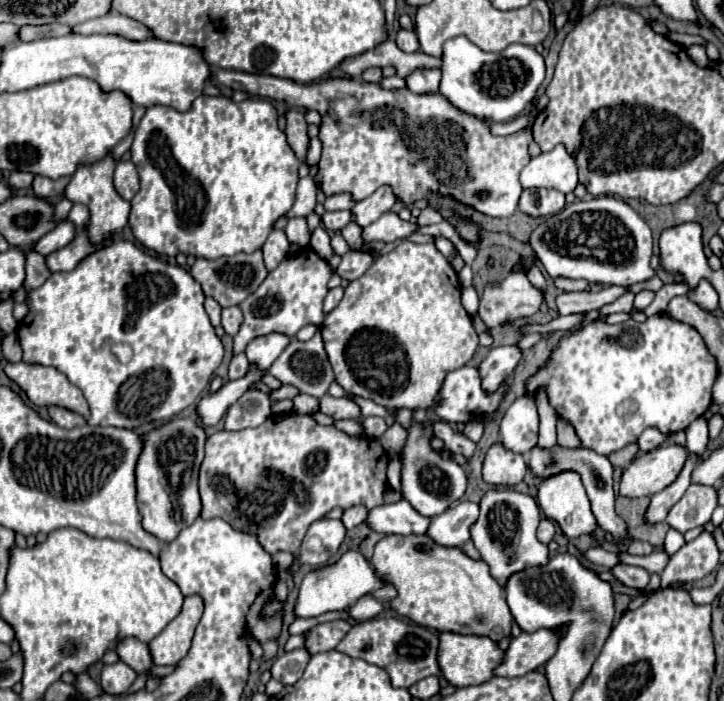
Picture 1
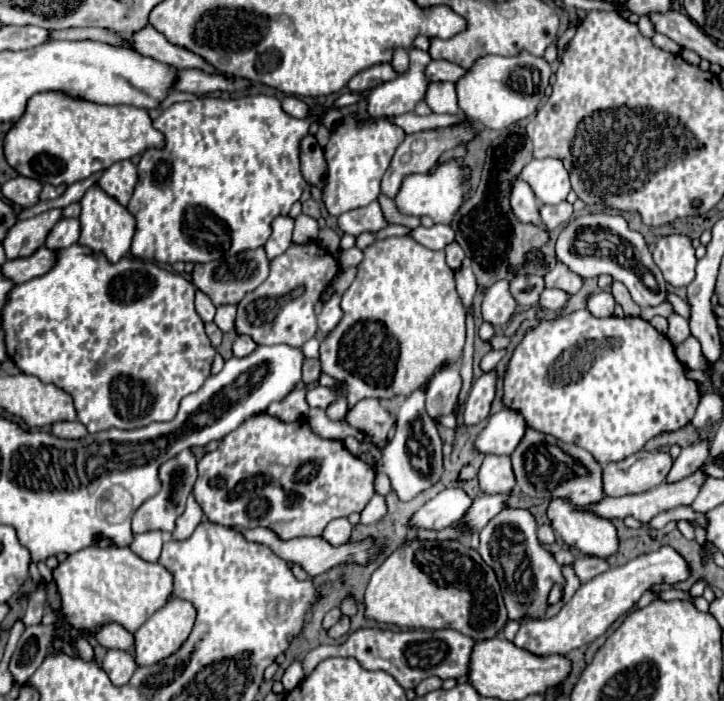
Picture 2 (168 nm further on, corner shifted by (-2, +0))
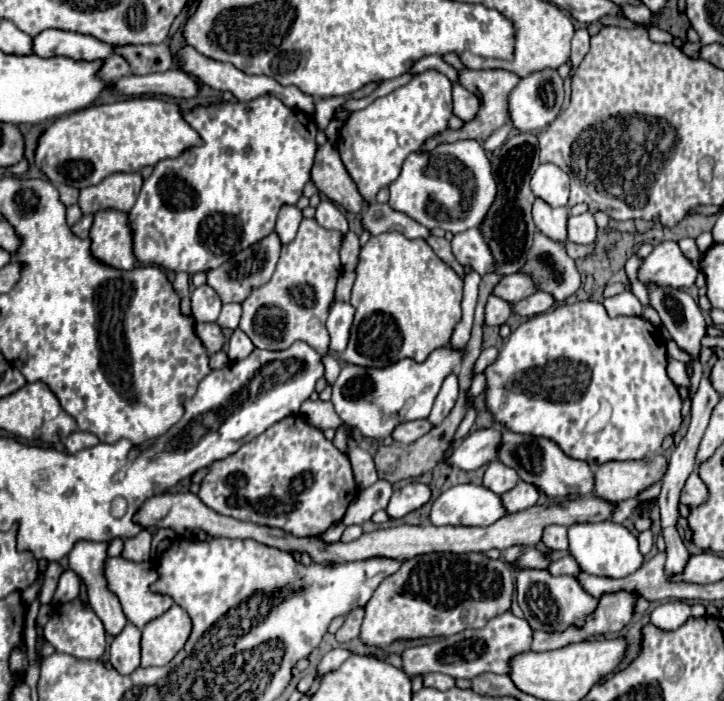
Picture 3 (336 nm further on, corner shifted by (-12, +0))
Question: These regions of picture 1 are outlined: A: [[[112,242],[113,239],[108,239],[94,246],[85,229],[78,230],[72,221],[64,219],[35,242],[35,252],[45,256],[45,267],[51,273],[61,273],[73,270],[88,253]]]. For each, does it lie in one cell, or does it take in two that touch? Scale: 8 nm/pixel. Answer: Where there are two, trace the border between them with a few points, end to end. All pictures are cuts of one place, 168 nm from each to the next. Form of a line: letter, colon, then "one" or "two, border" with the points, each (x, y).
A: two, border (78, 230), (76, 235), (66, 245), (49, 252), (45, 256)

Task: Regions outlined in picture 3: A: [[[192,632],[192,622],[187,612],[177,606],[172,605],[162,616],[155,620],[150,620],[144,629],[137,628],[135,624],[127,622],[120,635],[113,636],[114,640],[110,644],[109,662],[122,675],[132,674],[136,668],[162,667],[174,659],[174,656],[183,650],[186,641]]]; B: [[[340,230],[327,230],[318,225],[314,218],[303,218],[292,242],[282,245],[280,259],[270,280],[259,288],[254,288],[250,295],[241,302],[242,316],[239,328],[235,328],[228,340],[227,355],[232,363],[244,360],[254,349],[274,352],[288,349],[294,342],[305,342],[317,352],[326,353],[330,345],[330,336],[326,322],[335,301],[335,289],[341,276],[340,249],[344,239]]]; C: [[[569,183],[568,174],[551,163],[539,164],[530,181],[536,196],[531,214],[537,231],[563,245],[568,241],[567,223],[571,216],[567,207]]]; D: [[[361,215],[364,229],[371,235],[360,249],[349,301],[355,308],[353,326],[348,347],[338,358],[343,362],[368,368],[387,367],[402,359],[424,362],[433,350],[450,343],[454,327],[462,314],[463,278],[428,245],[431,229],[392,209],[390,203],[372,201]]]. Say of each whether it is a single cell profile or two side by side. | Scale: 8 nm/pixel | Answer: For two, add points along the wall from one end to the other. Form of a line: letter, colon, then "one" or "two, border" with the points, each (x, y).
A: two, border (142, 629), (140, 632), (141, 664)
B: two, border (238, 328), (248, 338), (255, 348)
C: two, border (536, 197), (539, 197), (553, 207), (566, 207)
D: two, border (371, 235), (385, 231), (399, 231), (410, 238), (426, 239)

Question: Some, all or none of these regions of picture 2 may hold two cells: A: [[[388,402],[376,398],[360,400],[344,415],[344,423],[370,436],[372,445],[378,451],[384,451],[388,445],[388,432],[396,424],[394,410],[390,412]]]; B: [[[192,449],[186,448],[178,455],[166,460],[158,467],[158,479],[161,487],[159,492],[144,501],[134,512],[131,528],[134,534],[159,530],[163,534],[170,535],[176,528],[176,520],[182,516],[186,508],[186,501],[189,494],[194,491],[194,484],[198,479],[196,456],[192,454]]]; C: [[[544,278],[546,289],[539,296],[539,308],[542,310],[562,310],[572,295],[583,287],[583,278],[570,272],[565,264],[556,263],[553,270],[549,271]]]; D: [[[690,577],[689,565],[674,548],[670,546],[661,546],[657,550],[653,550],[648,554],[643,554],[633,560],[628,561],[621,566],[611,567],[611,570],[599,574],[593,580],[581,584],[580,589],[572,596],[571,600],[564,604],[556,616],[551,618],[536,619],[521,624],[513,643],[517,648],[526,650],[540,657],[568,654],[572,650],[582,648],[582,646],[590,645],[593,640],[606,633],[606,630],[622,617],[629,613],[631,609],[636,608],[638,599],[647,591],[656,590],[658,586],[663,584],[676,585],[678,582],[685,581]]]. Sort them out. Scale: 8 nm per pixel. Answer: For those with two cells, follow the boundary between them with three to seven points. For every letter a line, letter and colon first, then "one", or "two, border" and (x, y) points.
A: one
B: one
C: two, border (546, 289), (558, 288), (571, 295)
D: one

